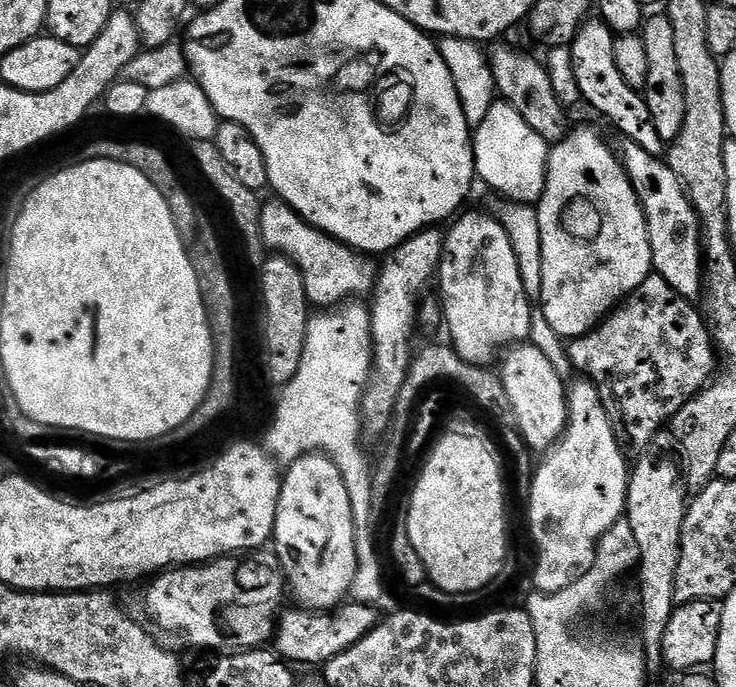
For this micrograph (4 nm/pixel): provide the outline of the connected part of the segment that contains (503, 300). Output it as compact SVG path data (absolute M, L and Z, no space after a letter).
M467 212L451 221L452 229L447 229L444 237L444 253L438 269L438 303L456 353L471 364L492 366L502 350L519 346L531 337L528 335L532 332L534 304L524 289L510 234L506 234L495 215Z

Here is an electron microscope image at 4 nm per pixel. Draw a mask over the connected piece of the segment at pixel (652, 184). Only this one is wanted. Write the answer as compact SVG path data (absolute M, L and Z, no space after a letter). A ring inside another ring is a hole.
M617 139L615 151L622 157L626 174L632 188L638 194L638 202L644 211L652 267L655 275L660 276L678 295L686 300L695 301L701 295L704 283L704 257L700 251L700 223L698 214L686 194L678 174L659 156L646 154L642 146L633 140Z

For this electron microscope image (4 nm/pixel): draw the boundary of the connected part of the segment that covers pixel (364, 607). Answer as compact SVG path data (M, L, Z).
M345 602L328 612L301 610L296 606L290 608L281 611L278 617L274 651L281 660L292 666L329 664L331 660L338 658L338 654L342 654L342 650L350 650L354 642L362 642L362 638L366 638L366 634L370 634L370 630L374 630L374 626L382 619L381 613L376 613L377 609L373 605L359 602Z

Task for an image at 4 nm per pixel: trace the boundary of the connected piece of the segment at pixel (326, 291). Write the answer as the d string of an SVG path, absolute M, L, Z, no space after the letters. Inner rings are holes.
M272 198L269 204L267 201L260 209L260 237L269 253L284 256L298 266L309 305L321 304L324 307L321 309L328 310L343 305L349 298L360 298L363 292L368 294L373 291L378 268L368 261L371 259L367 255L313 228L279 198Z

